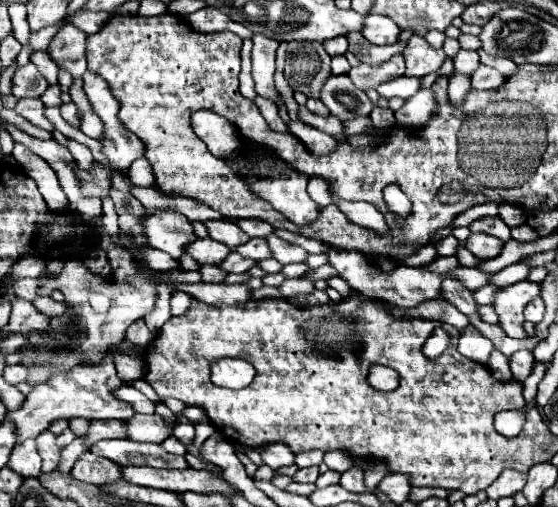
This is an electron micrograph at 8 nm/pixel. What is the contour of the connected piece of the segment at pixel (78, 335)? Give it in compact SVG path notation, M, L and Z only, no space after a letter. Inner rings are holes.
M103 198L103 228L111 238L111 247L106 252L107 257L115 272L115 282L105 282L101 276L87 270L87 266L81 260L67 260L61 276L55 280L49 279L39 291L40 295L50 295L50 288L63 290L67 312L63 316L53 316L47 330L43 334L29 334L27 346L23 346L19 352L23 352L21 362L23 366L31 368L27 384L35 386L39 382L47 382L47 378L61 370L67 372L75 366L81 366L83 362L99 364L107 350L121 342L125 338L127 328L143 318L147 312L153 310L155 304L155 288L151 284L153 270L139 272L125 248L119 246L119 226L117 226L117 214L111 206L111 198Z

